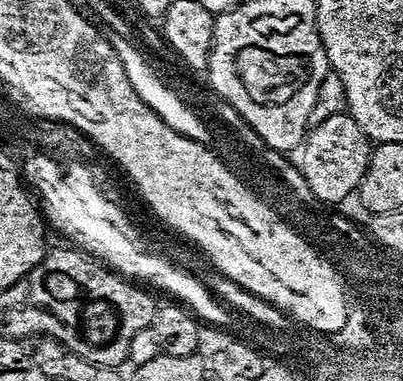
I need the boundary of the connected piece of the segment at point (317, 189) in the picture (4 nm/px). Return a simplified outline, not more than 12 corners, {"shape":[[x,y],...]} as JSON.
{"shape":[[348,111],[312,125],[295,152],[328,206],[352,197],[374,145]]}

